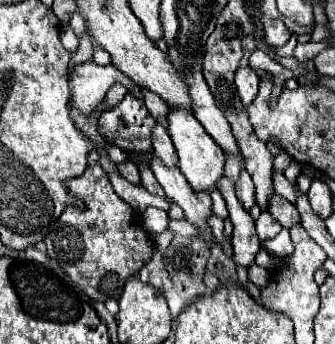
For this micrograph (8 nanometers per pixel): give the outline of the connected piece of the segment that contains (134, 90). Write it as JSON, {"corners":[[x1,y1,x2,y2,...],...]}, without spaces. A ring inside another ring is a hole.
{"corners":[[88,61,74,67,72,81,70,81,72,99,82,113,90,115,102,103,106,91,114,83,122,83,134,97,142,97,138,85,128,75,118,71,114,65,102,67,102,65,96,65,94,61]]}

